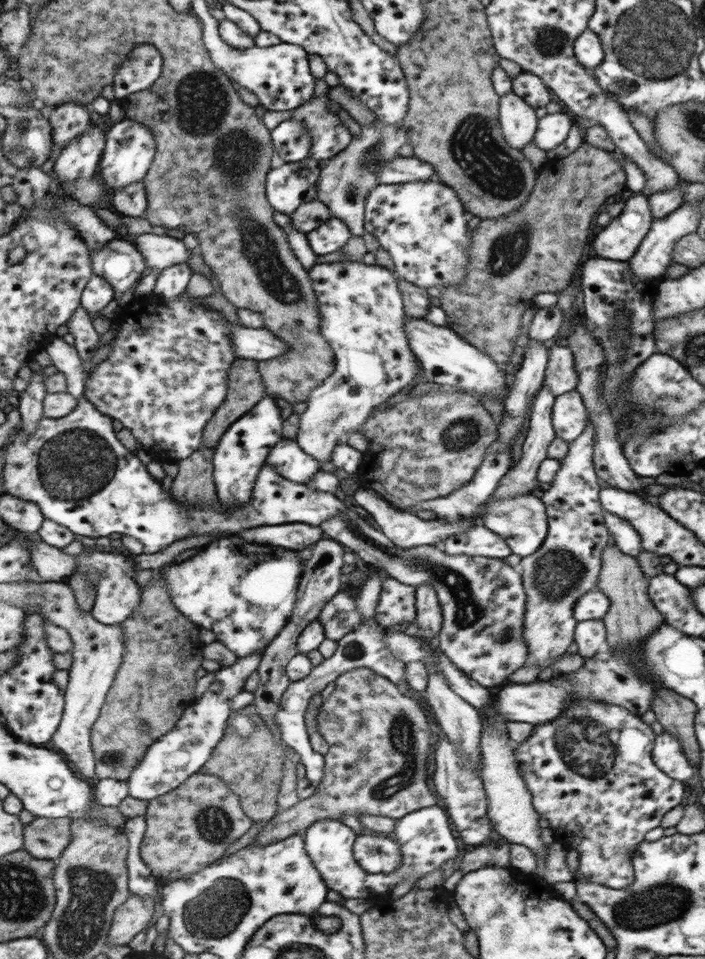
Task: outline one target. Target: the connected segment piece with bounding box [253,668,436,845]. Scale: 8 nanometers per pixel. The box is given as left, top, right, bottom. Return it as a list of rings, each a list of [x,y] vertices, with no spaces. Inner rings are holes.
[[[354,668],[344,672],[335,682],[334,692],[323,701],[317,717],[319,732],[329,743],[329,751],[325,754],[324,778],[318,786],[318,792],[278,812],[257,834],[253,843],[265,845],[280,842],[293,834],[302,835],[309,826],[325,818],[340,821],[347,814],[354,817],[362,814],[398,820],[406,813],[436,805],[436,795],[430,792],[426,784],[426,761],[430,754],[434,725],[424,712],[424,706],[398,689],[396,684],[368,668]]]

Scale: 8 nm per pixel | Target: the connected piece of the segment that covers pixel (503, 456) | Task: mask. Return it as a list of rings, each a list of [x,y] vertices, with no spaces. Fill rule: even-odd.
[[[495,441],[487,449],[482,459],[482,464],[478,467],[474,476],[465,485],[457,488],[453,493],[448,494],[448,496],[416,503],[412,510],[408,511],[415,513],[418,510],[433,510],[436,512],[438,518],[448,522],[459,523],[462,519],[471,517],[479,505],[484,505],[487,502],[489,496],[496,490],[500,479],[512,468],[510,464],[512,464],[512,451],[507,451],[506,446],[502,442]]]

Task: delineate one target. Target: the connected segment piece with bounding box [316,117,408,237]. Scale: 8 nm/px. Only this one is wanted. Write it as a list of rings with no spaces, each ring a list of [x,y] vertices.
[[[375,117],[372,126],[361,126],[360,134],[352,136],[344,150],[322,165],[316,182],[316,199],[328,208],[332,217],[339,218],[348,226],[351,235],[364,236],[366,199],[378,187],[378,173],[384,164],[398,159],[400,147],[407,141],[407,130],[403,125],[388,124]]]

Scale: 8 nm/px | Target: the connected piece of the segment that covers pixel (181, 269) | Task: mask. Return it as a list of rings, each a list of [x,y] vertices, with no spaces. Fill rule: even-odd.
[[[188,263],[175,264],[160,270],[154,294],[163,300],[180,296],[187,290],[192,273]]]

